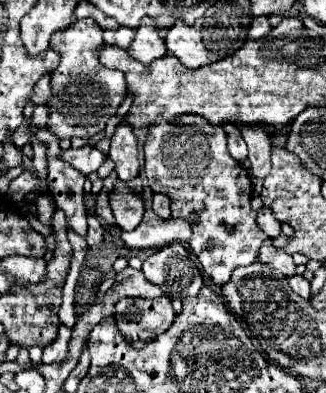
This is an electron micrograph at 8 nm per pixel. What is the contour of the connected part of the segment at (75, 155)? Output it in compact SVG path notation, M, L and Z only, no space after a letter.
M82 146L78 150L74 150L74 148L64 150L62 152L62 160L66 160L70 166L74 166L84 176L88 176L88 174L96 172L104 164L104 154L98 148Z

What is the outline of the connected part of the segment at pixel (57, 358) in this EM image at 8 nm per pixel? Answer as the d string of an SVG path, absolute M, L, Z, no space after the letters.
M60 326L58 338L56 338L52 344L48 344L48 346L44 348L44 358L42 358L44 364L62 362L62 360L66 358L66 354L68 354L68 340L70 340L70 334L72 334L72 330L68 330L66 326Z

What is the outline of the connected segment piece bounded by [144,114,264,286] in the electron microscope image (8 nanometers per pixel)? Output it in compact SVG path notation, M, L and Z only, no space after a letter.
M184 114L176 122L158 118L148 128L144 156L150 188L172 200L172 218L184 218L192 226L188 246L212 282L222 286L236 268L256 262L264 240L250 208L252 182L244 166L230 156L222 126L212 126L196 114Z

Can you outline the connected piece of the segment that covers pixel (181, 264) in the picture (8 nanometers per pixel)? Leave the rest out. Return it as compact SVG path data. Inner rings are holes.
M170 242L148 256L144 260L142 272L170 298L196 296L204 286L200 270L180 242Z

